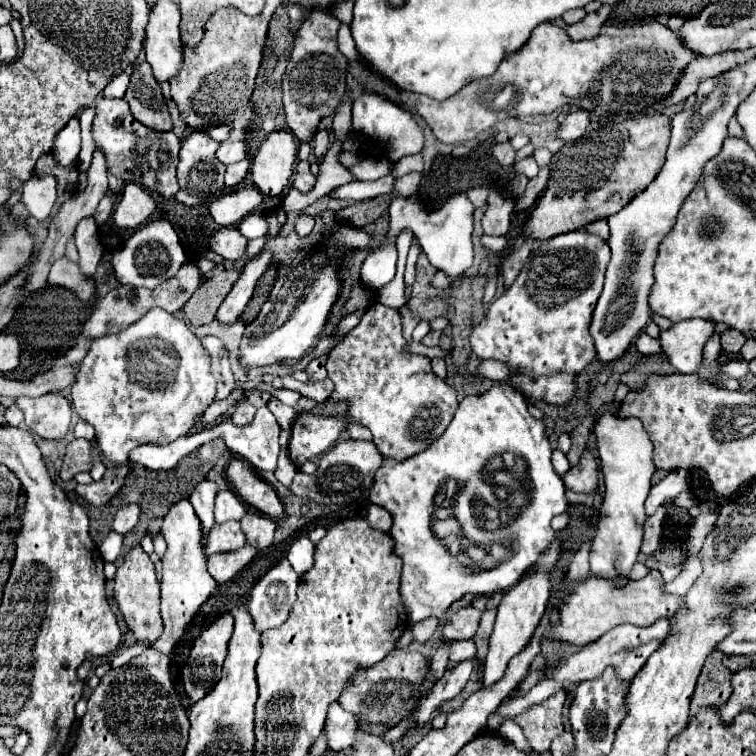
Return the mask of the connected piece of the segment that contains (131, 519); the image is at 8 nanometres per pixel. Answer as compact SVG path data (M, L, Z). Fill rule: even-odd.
M127 504L127 506L123 506L123 508L117 510L111 528L117 534L127 534L127 532L131 532L135 528L137 520L139 520L139 506Z

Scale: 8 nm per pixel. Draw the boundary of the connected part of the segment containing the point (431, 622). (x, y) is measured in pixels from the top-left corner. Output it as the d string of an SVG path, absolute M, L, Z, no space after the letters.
M429 618L429 620L423 620L421 624L409 626L409 630L411 630L411 634L413 634L413 640L417 640L417 642L427 642L427 640L433 636L433 632L437 630L437 626L439 626L439 620L437 620L437 618Z

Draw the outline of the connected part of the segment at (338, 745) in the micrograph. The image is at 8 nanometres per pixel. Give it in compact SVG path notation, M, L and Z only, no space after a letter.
M329 704L325 730L323 730L327 736L327 746L333 752L349 748L355 740L355 730L357 730L357 718L345 712L339 704Z

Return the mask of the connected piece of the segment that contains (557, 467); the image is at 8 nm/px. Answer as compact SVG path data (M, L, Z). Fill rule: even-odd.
M553 450L552 464L555 472L557 472L559 476L563 476L563 474L565 474L565 472L571 468L571 464L569 464L567 456L565 456L561 450Z

